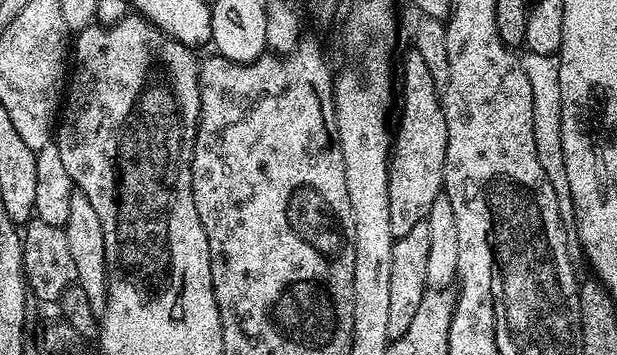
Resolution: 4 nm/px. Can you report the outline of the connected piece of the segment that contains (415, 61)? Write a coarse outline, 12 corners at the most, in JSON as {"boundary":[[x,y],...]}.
{"boundary":[[422,56],[404,58],[388,164],[393,238],[444,189],[446,116]]}

